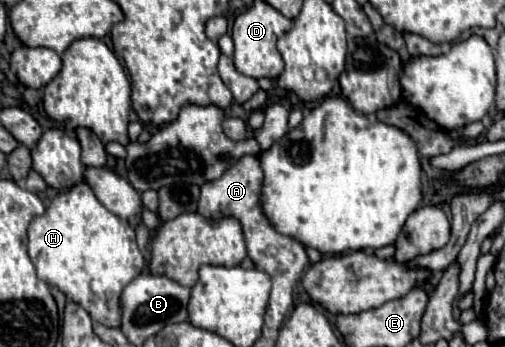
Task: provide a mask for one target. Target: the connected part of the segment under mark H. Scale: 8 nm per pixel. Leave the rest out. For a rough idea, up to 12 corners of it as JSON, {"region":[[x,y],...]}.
{"region":[[87,183],[29,223],[41,281],[119,327],[143,271],[133,227]]}

